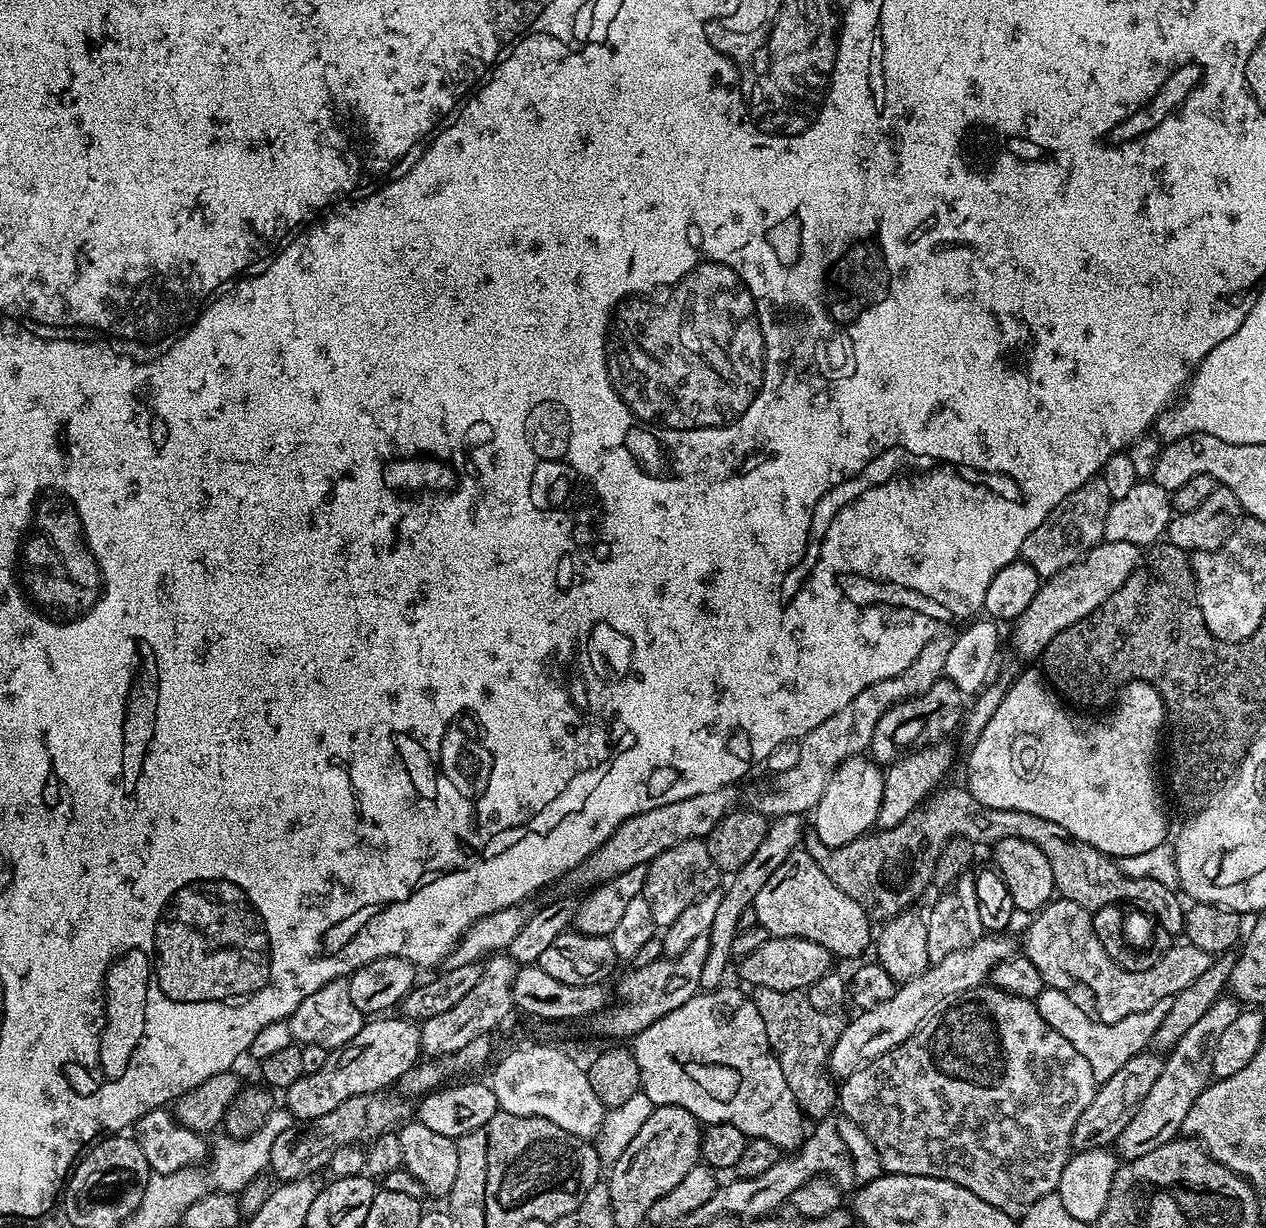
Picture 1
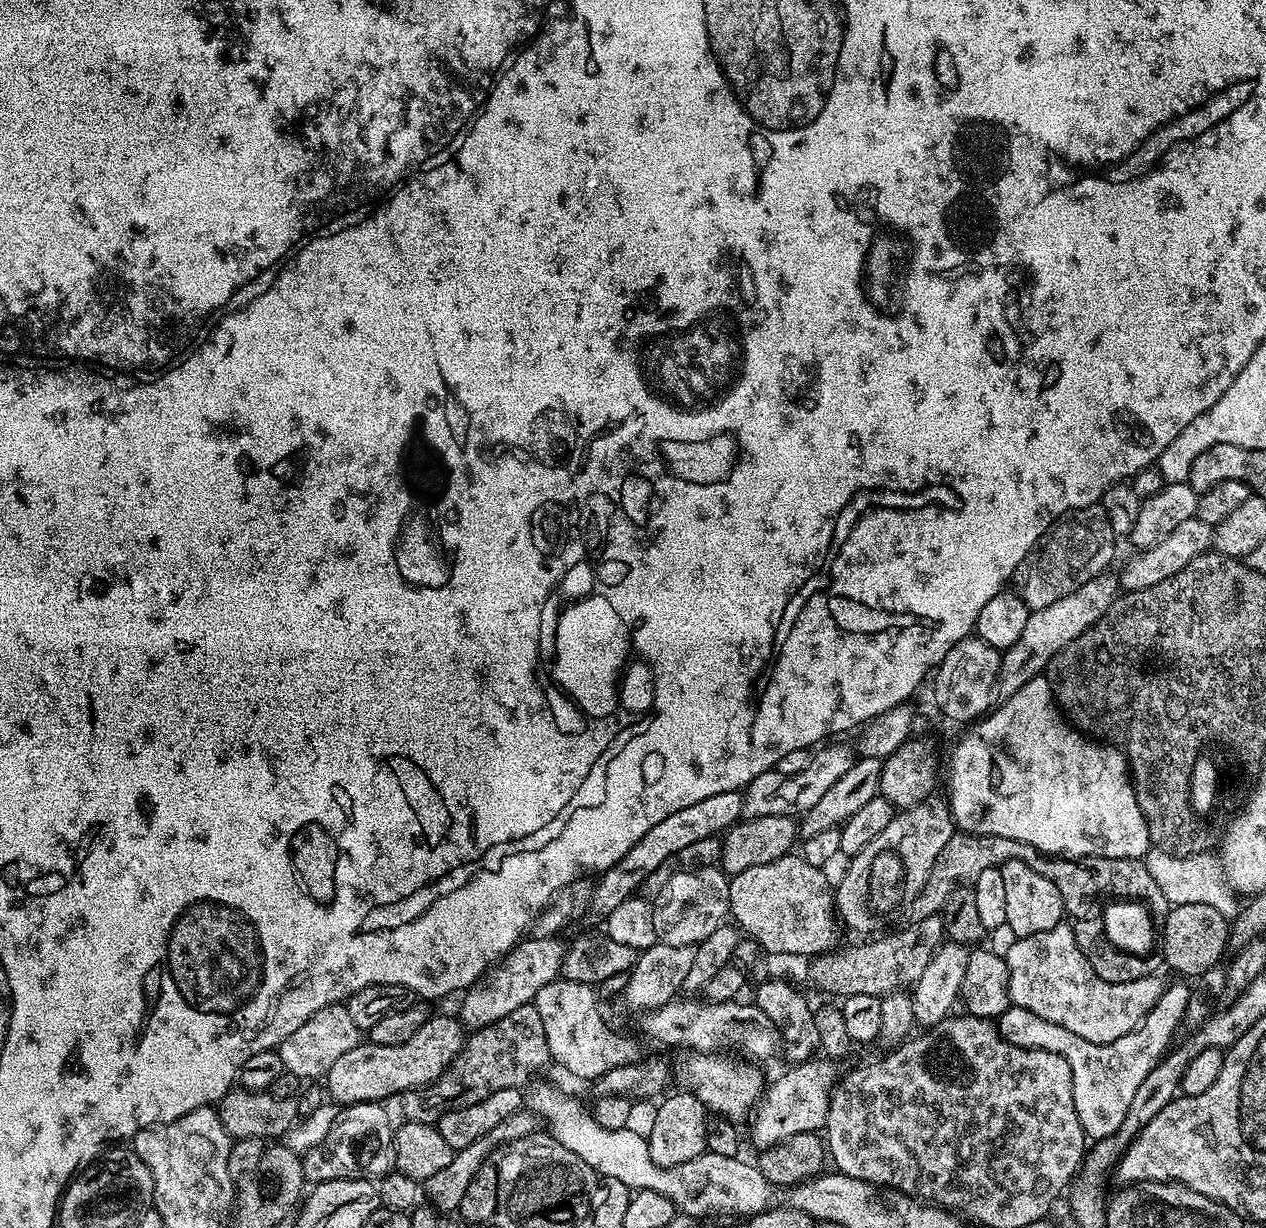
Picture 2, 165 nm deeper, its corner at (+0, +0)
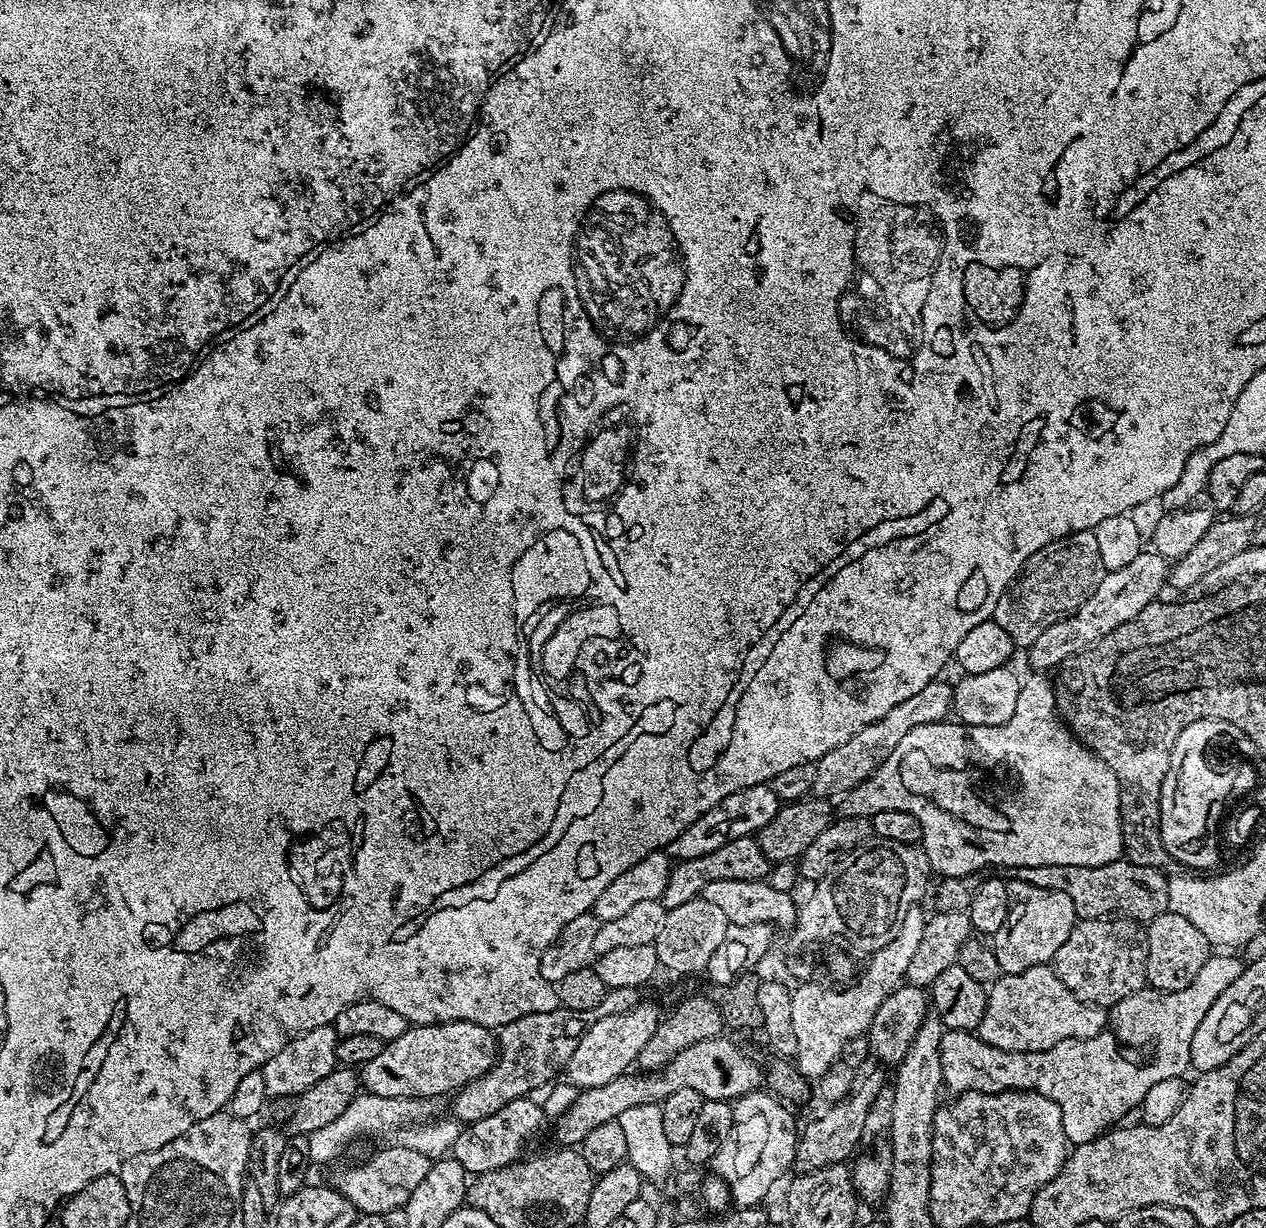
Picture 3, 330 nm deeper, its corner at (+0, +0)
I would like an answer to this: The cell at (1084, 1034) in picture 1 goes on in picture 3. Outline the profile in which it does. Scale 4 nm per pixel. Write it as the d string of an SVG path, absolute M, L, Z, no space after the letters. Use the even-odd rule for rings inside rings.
M1209 955L1206 966L1198 970L1198 978L1186 986L1186 990L1159 992L1157 988L1146 986L1130 998L1114 1005L1110 1016L1110 1030L1098 1033L1094 1038L1085 1040L1067 1040L1050 1046L1050 1050L1041 1052L1007 1052L990 1046L980 1039L975 1031L947 1029L941 1039L941 1074L943 1083L952 1087L957 1094L965 1092L1006 1092L1009 1090L1027 1090L1050 1098L1062 1110L1062 1126L1069 1145L1075 1146L1096 1140L1113 1126L1119 1125L1127 1112L1135 1113L1140 1103L1146 1098L1146 1090L1162 1078L1183 1077L1192 1063L1190 1042L1194 1032L1214 1000L1245 968L1239 955Z

